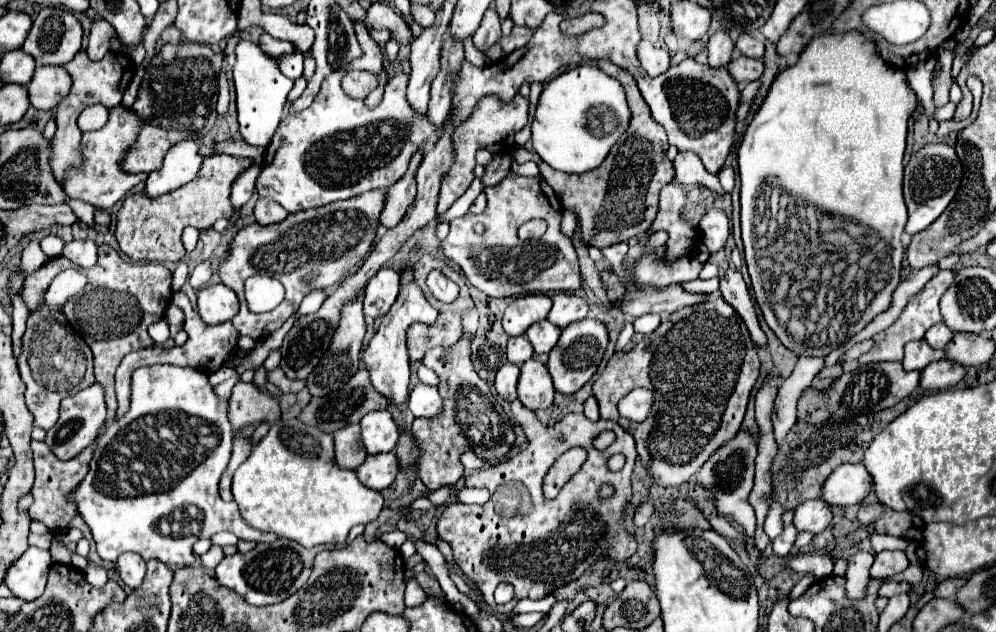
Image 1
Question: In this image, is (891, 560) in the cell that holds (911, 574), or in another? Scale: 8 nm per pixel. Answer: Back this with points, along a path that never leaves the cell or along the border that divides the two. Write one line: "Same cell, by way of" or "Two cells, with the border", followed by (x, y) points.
Two cells, with the border (885, 579), (892, 578), (893, 576), (902, 573), (910, 565)

